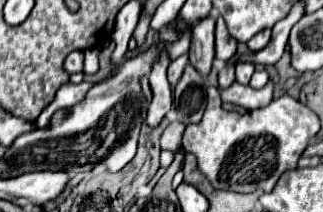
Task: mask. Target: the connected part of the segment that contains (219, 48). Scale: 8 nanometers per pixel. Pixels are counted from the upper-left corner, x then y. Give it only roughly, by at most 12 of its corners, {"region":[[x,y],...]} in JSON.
{"region":[[217,18],[215,56],[223,62],[237,52],[225,20]]}

